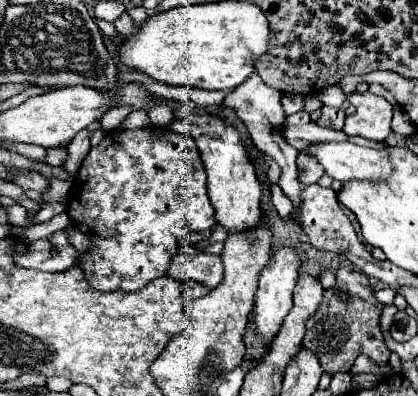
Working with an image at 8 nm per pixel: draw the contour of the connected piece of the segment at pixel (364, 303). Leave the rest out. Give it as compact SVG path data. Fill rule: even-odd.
M342 264L336 274L336 284L326 290L322 306L306 322L306 336L302 344L318 356L324 372L328 374L336 374L340 370L348 372L360 354L366 354L378 366L386 366L390 350L380 334L382 308L384 304L376 300L376 292L368 276L360 270L352 270L348 264Z

